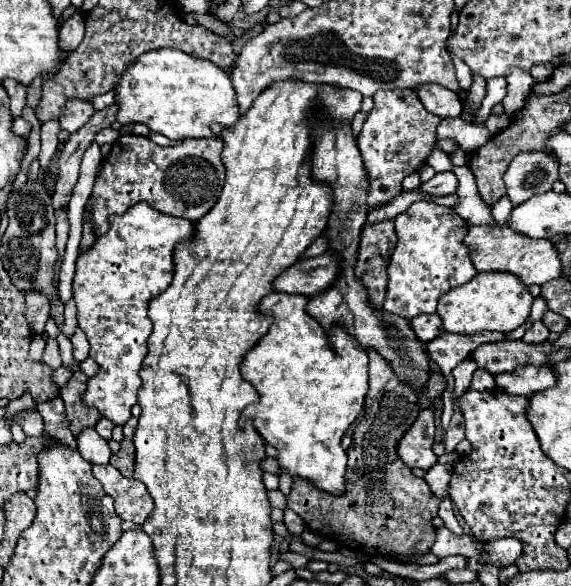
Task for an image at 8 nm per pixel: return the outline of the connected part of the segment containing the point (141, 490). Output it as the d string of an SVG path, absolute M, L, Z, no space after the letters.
M94 465L94 477L102 483L106 495L114 499L114 507L118 517L142 525L154 509L154 501L146 487L136 479L126 479L120 475L116 467L108 465Z

